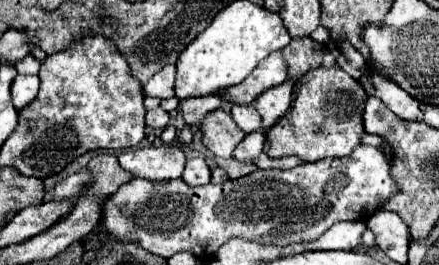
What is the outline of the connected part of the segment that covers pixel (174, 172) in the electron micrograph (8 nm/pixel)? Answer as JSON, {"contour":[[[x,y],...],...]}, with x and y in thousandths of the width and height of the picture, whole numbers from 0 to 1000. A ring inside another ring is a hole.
{"contour":[[[367,547],[339,562],[294,562],[271,585],[271,615],[303,668],[344,683],[408,675],[417,660],[426,592],[408,547]]]}

